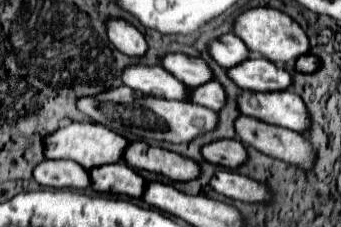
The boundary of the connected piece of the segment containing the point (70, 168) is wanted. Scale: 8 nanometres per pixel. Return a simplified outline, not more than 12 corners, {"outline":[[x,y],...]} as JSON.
{"outline":[[45,159],[33,169],[43,187],[85,189],[89,173],[75,161]]}

